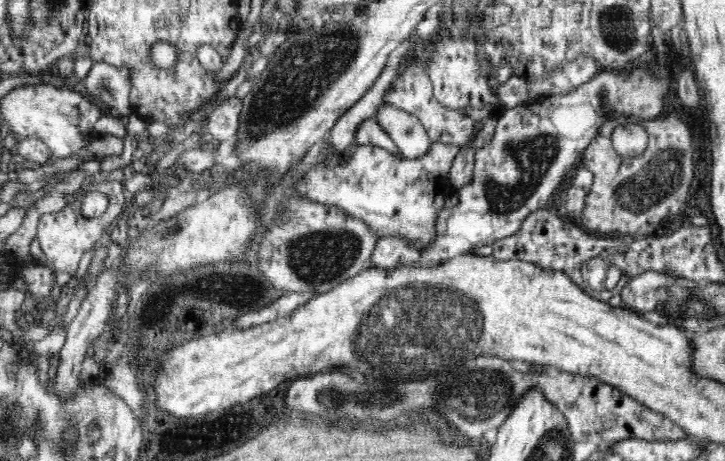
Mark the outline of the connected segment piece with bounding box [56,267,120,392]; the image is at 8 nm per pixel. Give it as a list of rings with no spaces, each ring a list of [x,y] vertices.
[[[118,267],[108,268],[103,273],[100,273],[96,277],[96,284],[94,288],[88,292],[88,297],[82,302],[77,315],[67,326],[66,330],[66,342],[60,350],[61,364],[57,370],[56,386],[61,391],[74,391],[76,383],[78,382],[78,376],[81,375],[82,360],[86,356],[86,351],[90,348],[90,344],[104,332],[104,326],[114,310],[114,303],[117,300],[117,283],[119,282],[120,274],[118,273]]]

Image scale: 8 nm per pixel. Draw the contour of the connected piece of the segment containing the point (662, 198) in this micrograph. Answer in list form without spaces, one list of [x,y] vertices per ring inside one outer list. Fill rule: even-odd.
[[[674,111],[650,120],[635,118],[636,124],[646,129],[649,139],[644,154],[634,158],[617,154],[611,142],[613,130],[624,124],[624,118],[625,115],[610,117],[581,157],[582,168],[592,172],[593,186],[579,224],[602,238],[632,239],[647,231],[654,234],[666,216],[676,214],[684,206],[696,178],[690,127]]]

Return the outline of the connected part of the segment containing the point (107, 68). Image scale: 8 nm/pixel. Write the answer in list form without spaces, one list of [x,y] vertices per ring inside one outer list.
[[[93,62],[83,82],[90,98],[114,106],[121,115],[129,116],[132,113],[129,68],[124,66],[118,71],[117,67],[108,63]]]

